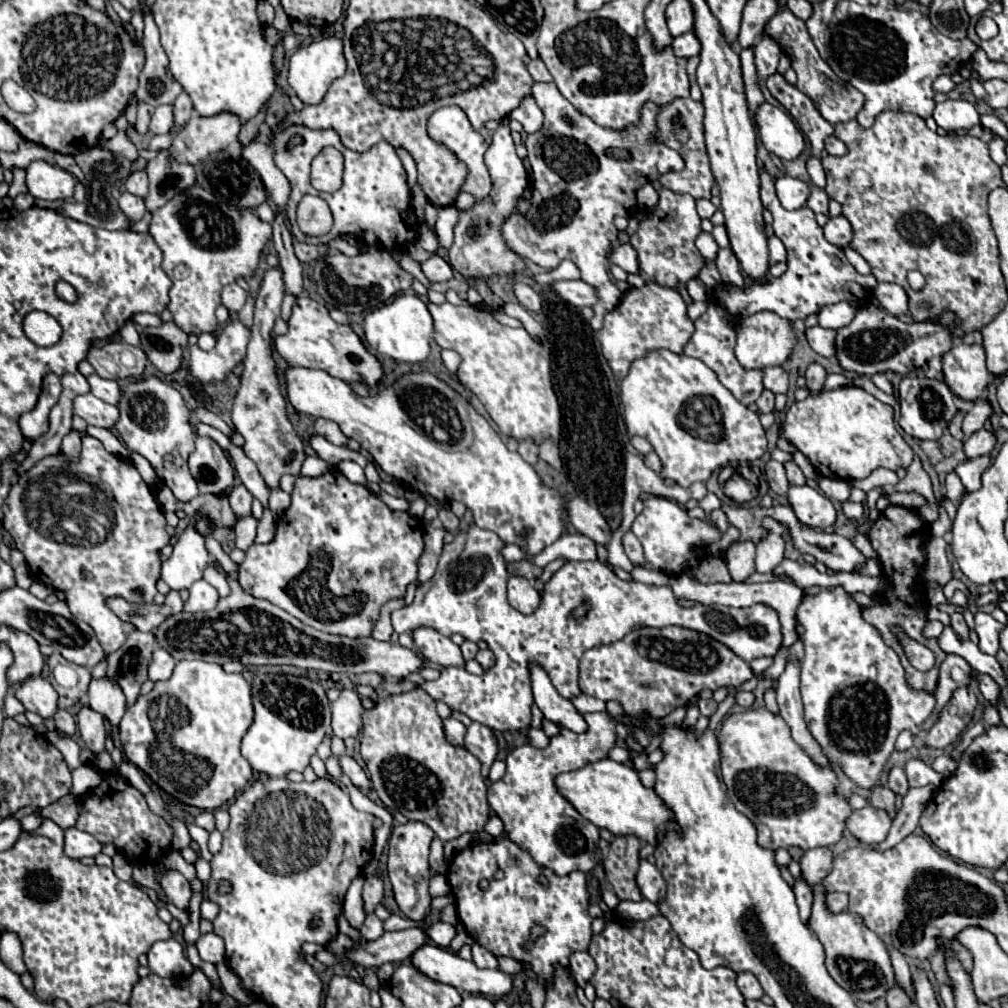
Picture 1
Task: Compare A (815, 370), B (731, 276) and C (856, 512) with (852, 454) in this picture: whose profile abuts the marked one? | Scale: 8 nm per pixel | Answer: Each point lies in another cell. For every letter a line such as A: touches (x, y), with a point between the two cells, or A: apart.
A: touches (815, 395)
B: apart
C: apart

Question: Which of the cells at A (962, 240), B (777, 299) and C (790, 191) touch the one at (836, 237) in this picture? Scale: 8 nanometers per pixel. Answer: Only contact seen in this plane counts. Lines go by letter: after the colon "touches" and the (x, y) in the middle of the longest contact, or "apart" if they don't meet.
A: touches (850, 227)
B: touches (829, 241)
C: apart

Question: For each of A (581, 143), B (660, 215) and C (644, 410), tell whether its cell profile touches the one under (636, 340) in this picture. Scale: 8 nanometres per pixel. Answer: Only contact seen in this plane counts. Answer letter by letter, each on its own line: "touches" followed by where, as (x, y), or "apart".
A: touches (609, 311)
B: touches (661, 285)
C: touches (644, 355)

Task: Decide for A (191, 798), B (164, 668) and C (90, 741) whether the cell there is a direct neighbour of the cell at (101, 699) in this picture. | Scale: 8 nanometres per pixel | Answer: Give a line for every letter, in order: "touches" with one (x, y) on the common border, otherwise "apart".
A: touches (120, 722)
B: apart
C: touches (101, 716)

